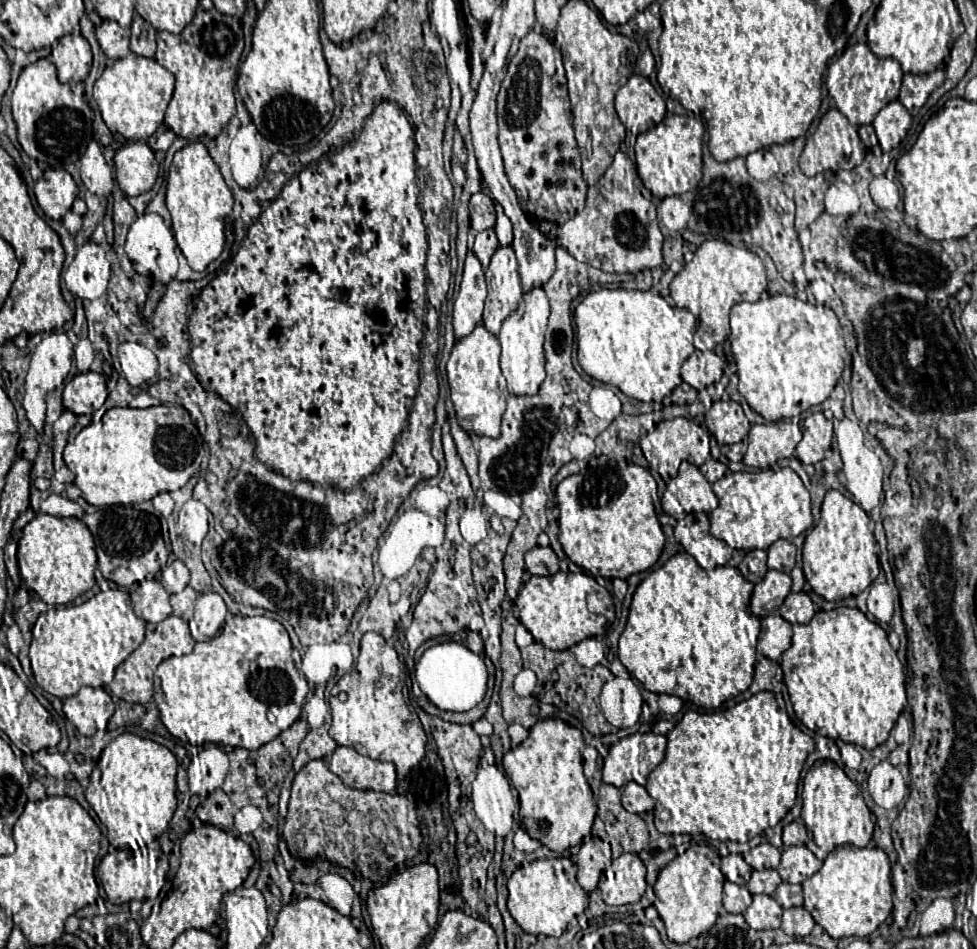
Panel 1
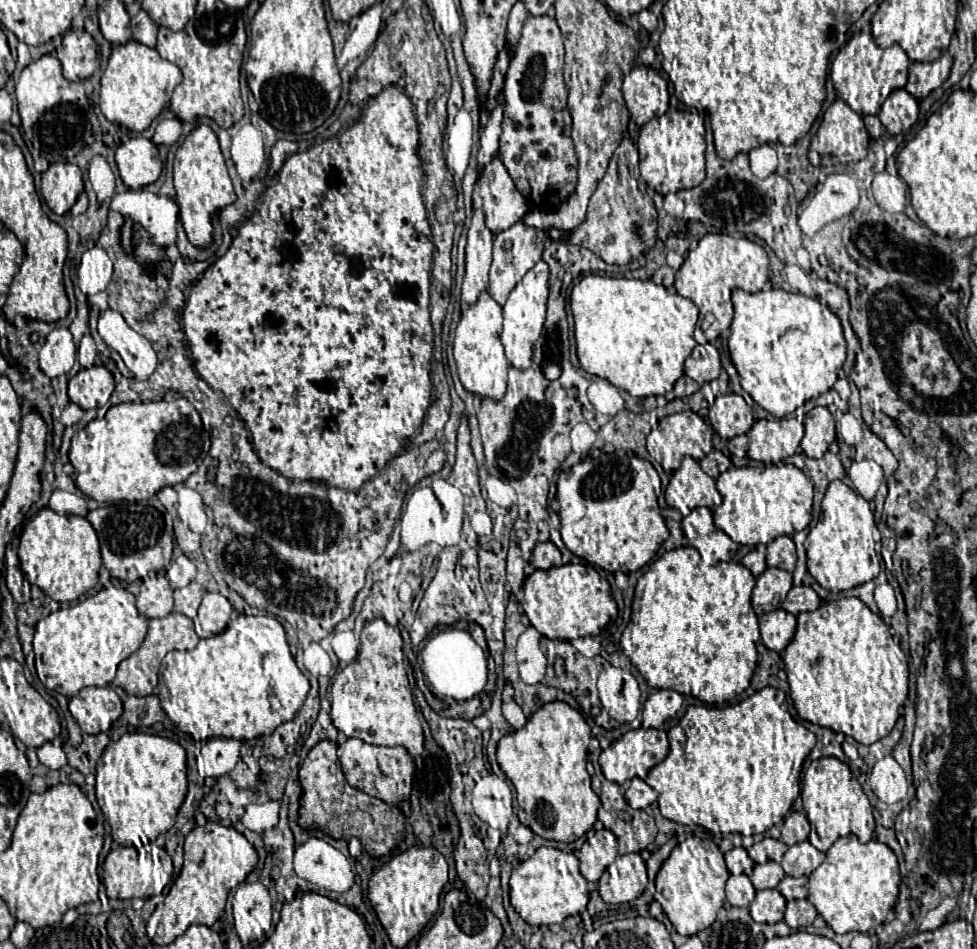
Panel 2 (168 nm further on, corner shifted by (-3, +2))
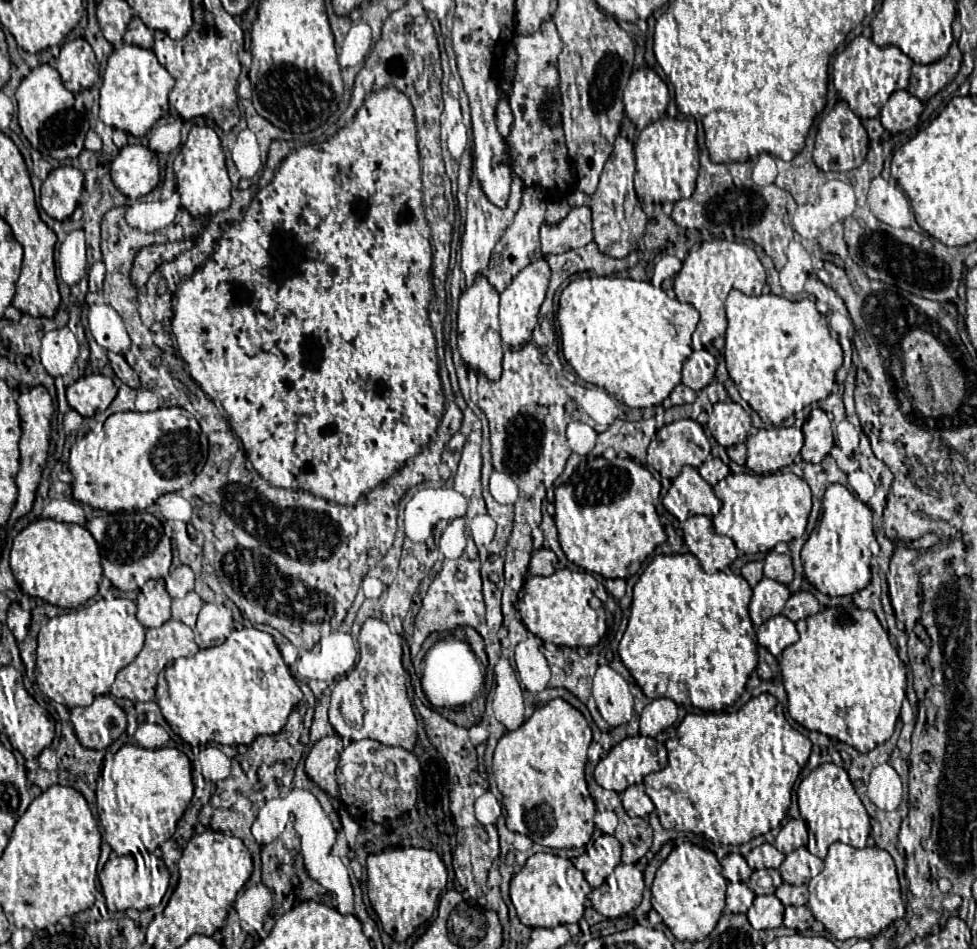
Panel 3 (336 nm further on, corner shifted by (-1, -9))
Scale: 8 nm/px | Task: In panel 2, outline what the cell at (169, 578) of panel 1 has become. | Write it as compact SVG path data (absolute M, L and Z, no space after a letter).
M179 555L175 561L167 565L167 579L173 589L175 603L175 591L183 589L185 585L189 585L195 579L195 565L185 555Z

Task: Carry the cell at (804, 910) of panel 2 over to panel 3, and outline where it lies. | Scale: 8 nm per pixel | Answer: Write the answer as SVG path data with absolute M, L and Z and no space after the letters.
M787 906L785 908L785 926L795 932L805 932L815 922L815 916L807 906Z

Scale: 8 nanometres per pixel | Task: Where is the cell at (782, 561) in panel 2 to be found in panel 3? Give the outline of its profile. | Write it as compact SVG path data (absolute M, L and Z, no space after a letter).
M771 550L765 558L765 576L771 580L777 580L781 584L791 584L793 580L793 564L789 554L779 554Z

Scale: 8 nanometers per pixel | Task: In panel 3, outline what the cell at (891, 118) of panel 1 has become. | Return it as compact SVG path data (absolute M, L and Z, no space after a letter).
M899 90L891 94L887 104L883 104L879 118L881 118L883 128L897 134L897 132L905 132L913 128L921 112L923 112L923 102L915 98L911 92Z

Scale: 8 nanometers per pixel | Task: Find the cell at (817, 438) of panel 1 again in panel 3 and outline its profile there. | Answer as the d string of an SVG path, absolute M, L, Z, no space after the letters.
M815 408L803 424L805 444L801 450L803 460L807 462L821 462L833 448L833 430L827 414L821 408Z

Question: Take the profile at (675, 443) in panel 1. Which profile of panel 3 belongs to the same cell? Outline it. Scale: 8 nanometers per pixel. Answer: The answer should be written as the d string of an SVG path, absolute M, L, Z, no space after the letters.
M675 420L671 424L665 424L661 430L657 430L655 438L649 444L649 454L647 454L647 462L663 476L663 478L677 478L681 468L685 464L699 468L711 454L711 444L703 432L703 428L699 422L695 420Z

